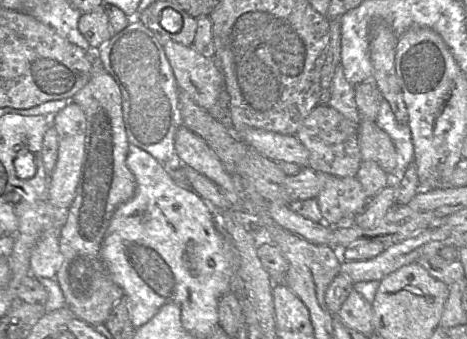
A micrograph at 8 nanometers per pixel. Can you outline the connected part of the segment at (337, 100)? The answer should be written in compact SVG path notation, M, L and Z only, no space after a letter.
M341 62L332 78L331 97L328 105L352 122L360 123L360 114L355 103L354 85L346 79Z

